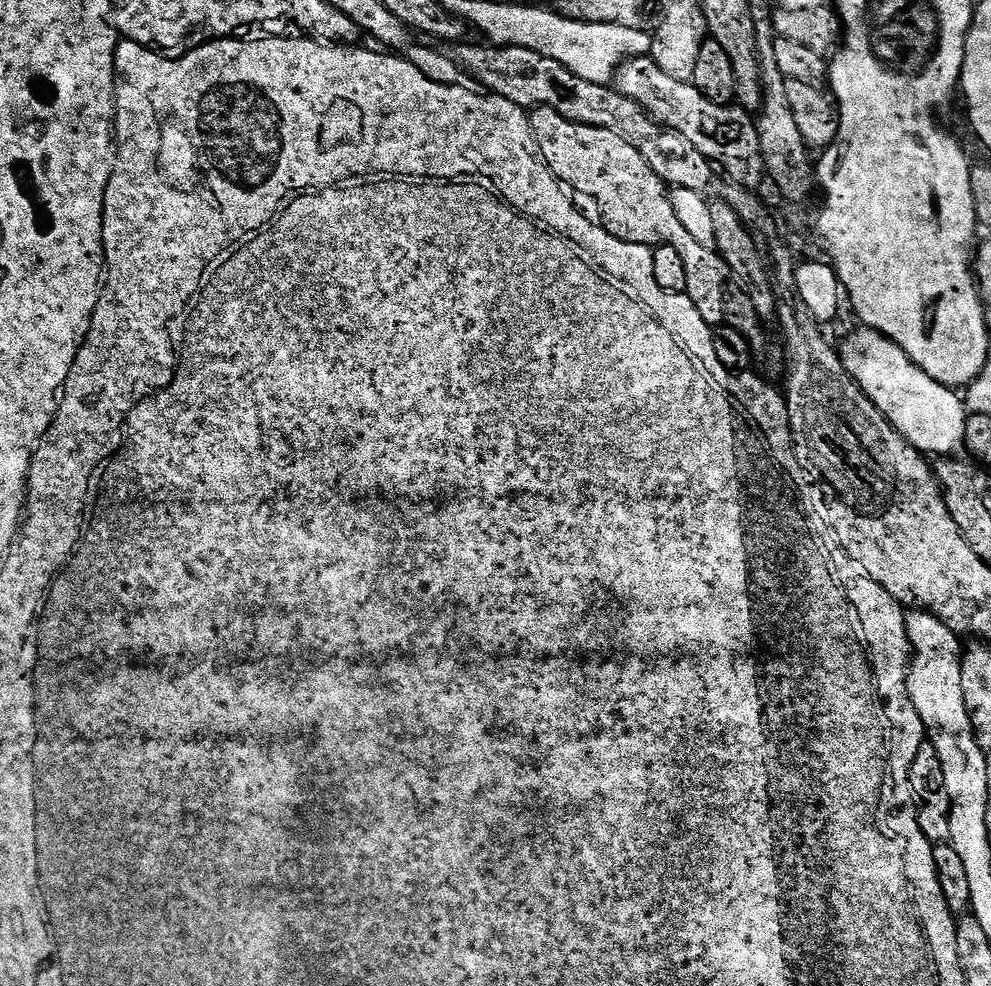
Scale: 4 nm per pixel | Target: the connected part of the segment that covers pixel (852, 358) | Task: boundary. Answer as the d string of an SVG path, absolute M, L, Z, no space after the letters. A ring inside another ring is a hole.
M863 326L857 329L857 332L852 332L845 338L844 345L839 345L840 361L853 382L864 391L866 398L870 398L876 409L892 423L893 430L913 448L929 457L952 458L963 453L966 422L970 413L961 393L930 378L930 374L923 372L889 336Z

